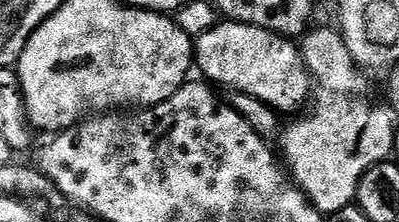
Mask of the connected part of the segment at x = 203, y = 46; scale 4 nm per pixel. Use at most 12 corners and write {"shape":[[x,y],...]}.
{"shape":[[236,20],[193,44],[228,93],[280,114],[313,92],[294,39]]}

